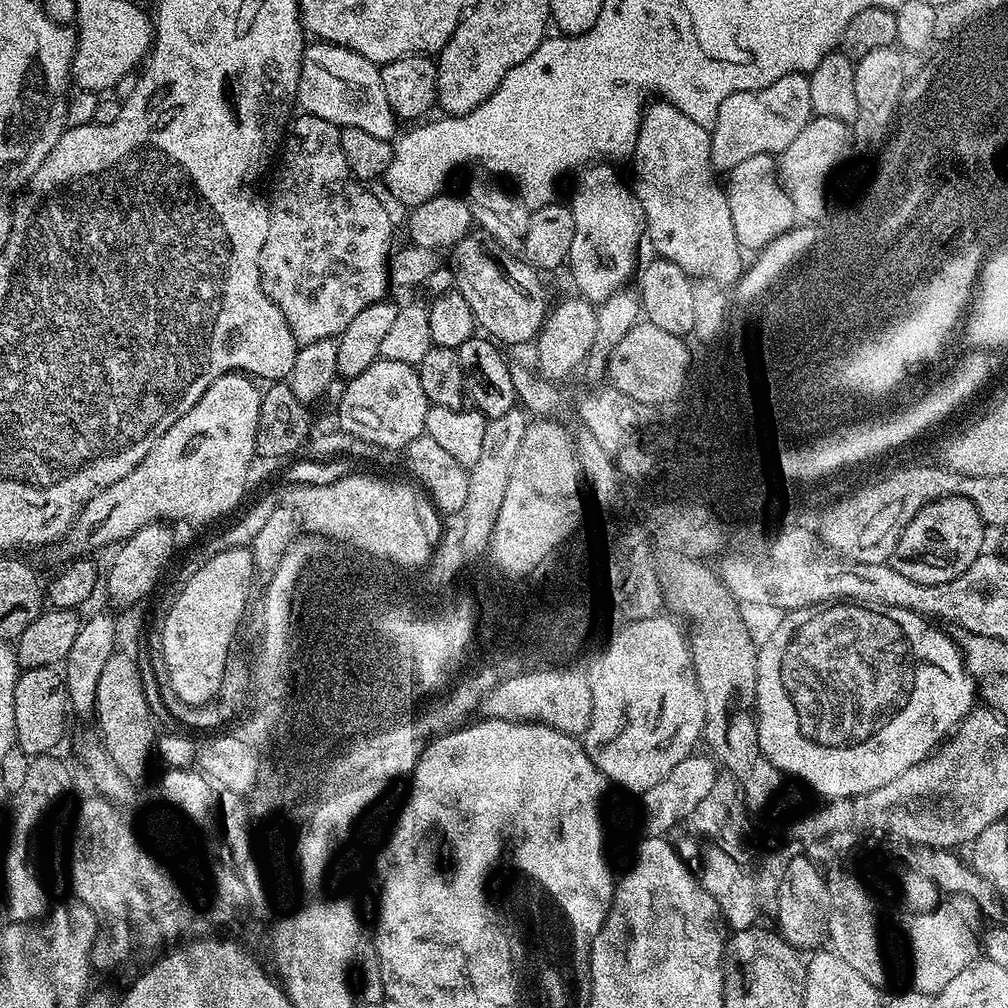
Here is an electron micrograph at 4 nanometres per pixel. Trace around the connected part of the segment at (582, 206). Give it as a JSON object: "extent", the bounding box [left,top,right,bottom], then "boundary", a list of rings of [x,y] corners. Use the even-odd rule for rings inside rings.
{"extent":[566,162,646,302],"boundary":[[[596,162],[591,166],[585,167],[583,171],[579,173],[580,176],[576,180],[576,189],[572,192],[572,200],[570,199],[570,207],[572,209],[572,213],[574,214],[574,242],[570,242],[570,254],[568,255],[568,259],[566,261],[566,268],[569,268],[572,271],[572,280],[576,283],[575,291],[579,293],[581,297],[585,300],[590,300],[593,302],[599,302],[605,300],[606,298],[610,298],[610,294],[614,294],[619,288],[625,287],[629,283],[628,280],[633,279],[634,273],[637,271],[638,263],[636,264],[636,251],[640,248],[640,240],[642,244],[642,237],[645,235],[646,229],[644,227],[644,211],[642,210],[642,206],[637,202],[635,194],[632,193],[631,187],[627,183],[624,184],[620,181],[620,176],[615,172],[612,168],[613,165],[608,162]]]}

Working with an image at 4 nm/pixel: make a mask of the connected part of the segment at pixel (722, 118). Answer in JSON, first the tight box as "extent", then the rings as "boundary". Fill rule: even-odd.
{"extent":[711,74,813,174],"boundary":[[[804,74],[783,76],[778,78],[778,82],[760,88],[756,92],[730,94],[730,98],[726,98],[726,102],[722,102],[722,106],[718,110],[718,118],[711,129],[713,169],[717,173],[727,174],[734,166],[738,166],[738,162],[742,162],[742,158],[754,158],[754,154],[766,154],[767,152],[773,154],[784,152],[786,146],[790,146],[790,142],[794,142],[794,138],[798,138],[802,126],[806,126],[813,115],[808,76]]]}

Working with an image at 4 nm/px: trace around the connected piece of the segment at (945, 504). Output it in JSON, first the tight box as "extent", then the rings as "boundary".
{"extent":[890,496,986,584],"boundary":[[[947,496],[926,505],[922,510],[918,510],[918,514],[914,514],[912,521],[900,531],[900,540],[892,551],[890,563],[894,570],[898,570],[898,574],[906,574],[906,578],[919,584],[951,583],[985,551],[984,531],[986,531],[986,525],[975,506],[961,496]]]}

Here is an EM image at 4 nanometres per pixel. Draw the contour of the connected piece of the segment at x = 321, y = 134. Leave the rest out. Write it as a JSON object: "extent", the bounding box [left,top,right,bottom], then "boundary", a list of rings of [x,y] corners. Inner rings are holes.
{"extent":[260,114,394,345],"boundary":[[[300,114],[300,117],[289,126],[288,137],[284,140],[284,153],[281,154],[280,161],[276,164],[276,173],[273,174],[272,180],[272,200],[270,199],[268,204],[268,233],[260,255],[262,290],[266,294],[266,298],[270,298],[270,302],[274,306],[278,306],[282,318],[286,318],[286,326],[292,331],[297,345],[338,338],[342,334],[342,330],[346,330],[346,326],[350,326],[350,322],[361,310],[366,310],[366,306],[376,304],[389,295],[388,261],[394,248],[392,245],[392,220],[388,217],[383,202],[374,193],[367,192],[364,189],[367,187],[353,176],[350,166],[346,162],[346,154],[342,154],[340,129],[336,125],[326,122],[326,118]]]}

